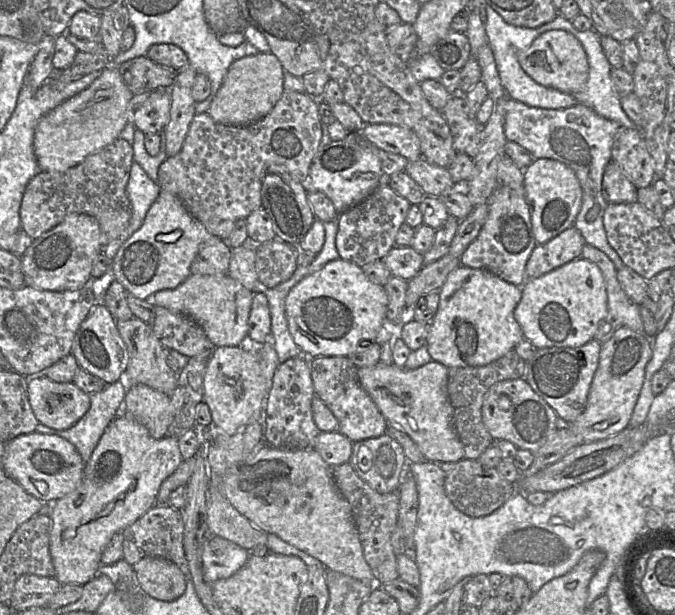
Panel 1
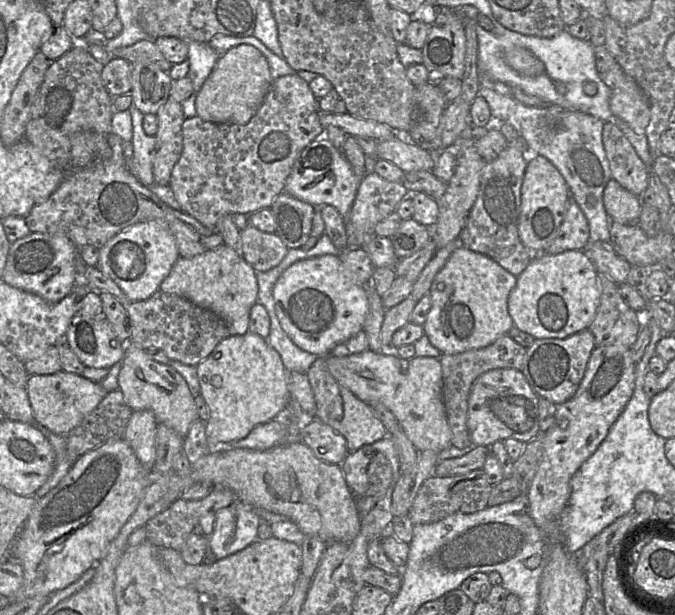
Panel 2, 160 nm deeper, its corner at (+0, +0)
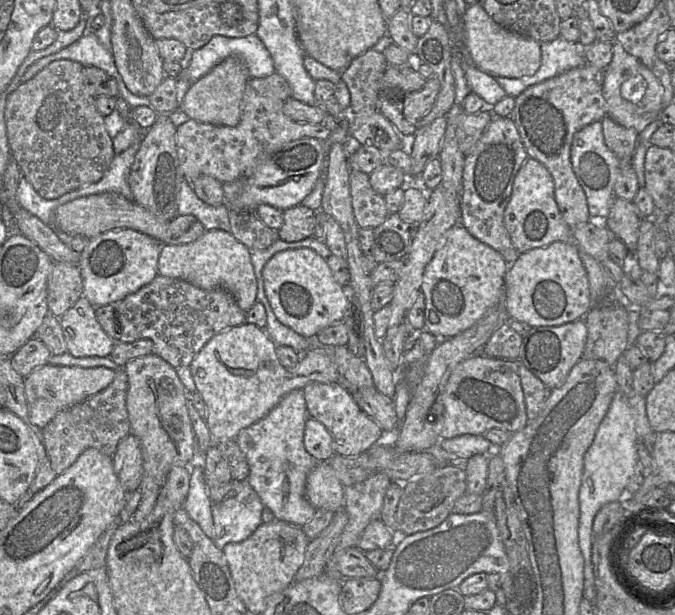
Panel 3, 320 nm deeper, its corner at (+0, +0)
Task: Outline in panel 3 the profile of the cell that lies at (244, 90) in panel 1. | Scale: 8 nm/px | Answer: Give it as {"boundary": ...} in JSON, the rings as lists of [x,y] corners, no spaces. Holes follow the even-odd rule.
{"boundary":[[[229,56],[214,66],[205,76],[192,83],[185,94],[181,109],[202,123],[236,126],[240,121],[240,106],[247,81],[250,79],[247,66],[238,56]]]}

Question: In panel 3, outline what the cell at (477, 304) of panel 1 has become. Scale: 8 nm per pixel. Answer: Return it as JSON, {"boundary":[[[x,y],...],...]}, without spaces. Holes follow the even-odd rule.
{"boundary":[[[461,224],[451,227],[442,238],[442,246],[425,268],[421,292],[425,296],[425,330],[439,339],[451,338],[473,326],[503,295],[509,264],[491,246],[472,236]]]}

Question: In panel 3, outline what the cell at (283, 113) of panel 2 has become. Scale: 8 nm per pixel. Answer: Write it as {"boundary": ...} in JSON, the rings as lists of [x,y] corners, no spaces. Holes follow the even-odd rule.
{"boundary":[[[277,72],[265,78],[250,78],[247,81],[240,106],[240,121],[236,126],[222,126],[198,122],[189,119],[180,125],[176,131],[176,150],[184,179],[193,187],[193,181],[201,175],[209,175],[220,183],[230,182],[242,176],[249,175],[262,159],[282,148],[289,142],[302,138],[326,140],[331,134],[325,125],[301,124],[295,122],[283,113],[285,101],[292,97],[292,91],[287,80]]]}

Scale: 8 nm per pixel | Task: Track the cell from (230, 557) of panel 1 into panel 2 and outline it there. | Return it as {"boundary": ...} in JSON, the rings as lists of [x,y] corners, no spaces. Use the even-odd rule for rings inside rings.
{"boundary":[[[237,500],[216,511],[214,530],[208,537],[209,560],[221,560],[251,545],[261,521],[257,510]]]}

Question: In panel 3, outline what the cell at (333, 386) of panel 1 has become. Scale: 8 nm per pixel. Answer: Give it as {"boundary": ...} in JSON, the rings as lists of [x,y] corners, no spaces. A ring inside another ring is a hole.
{"boundary":[[[311,382],[303,388],[310,418],[322,423],[333,437],[334,450],[342,456],[357,456],[376,444],[382,428],[355,402],[352,394],[339,383]]]}

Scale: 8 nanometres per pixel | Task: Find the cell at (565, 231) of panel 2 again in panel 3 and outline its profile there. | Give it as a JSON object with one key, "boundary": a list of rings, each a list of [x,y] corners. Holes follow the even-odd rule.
{"boundary":[[[586,63],[572,68],[562,74],[544,80],[526,88],[515,97],[515,106],[511,114],[528,157],[540,161],[550,172],[554,181],[554,197],[565,223],[573,229],[579,223],[590,220],[586,195],[573,171],[570,149],[573,136],[584,126],[601,121],[606,113],[606,102],[603,96],[604,70]]]}

